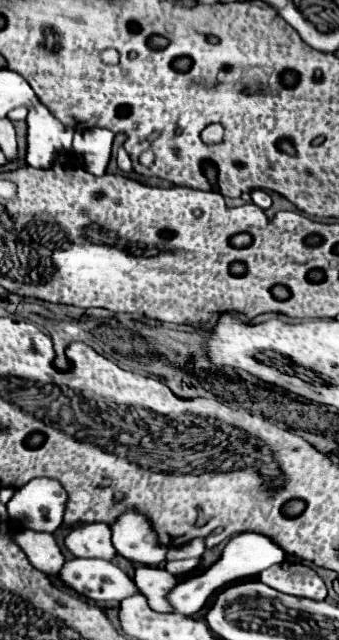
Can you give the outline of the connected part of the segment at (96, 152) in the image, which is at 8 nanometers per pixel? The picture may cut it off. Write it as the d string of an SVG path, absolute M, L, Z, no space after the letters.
M95 128L77 131L73 149L83 161L83 167L93 175L103 175L111 157L115 134L107 129Z

